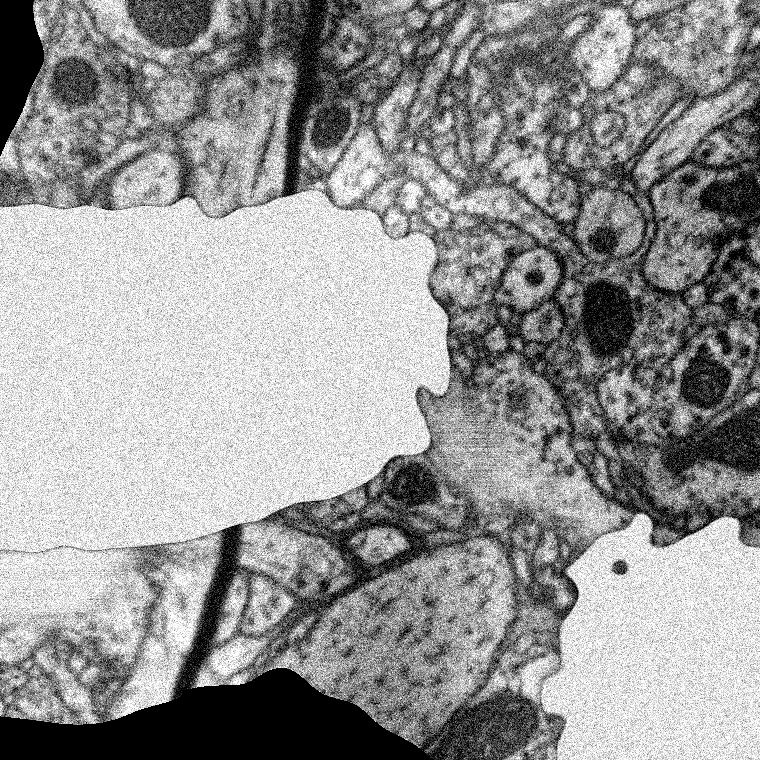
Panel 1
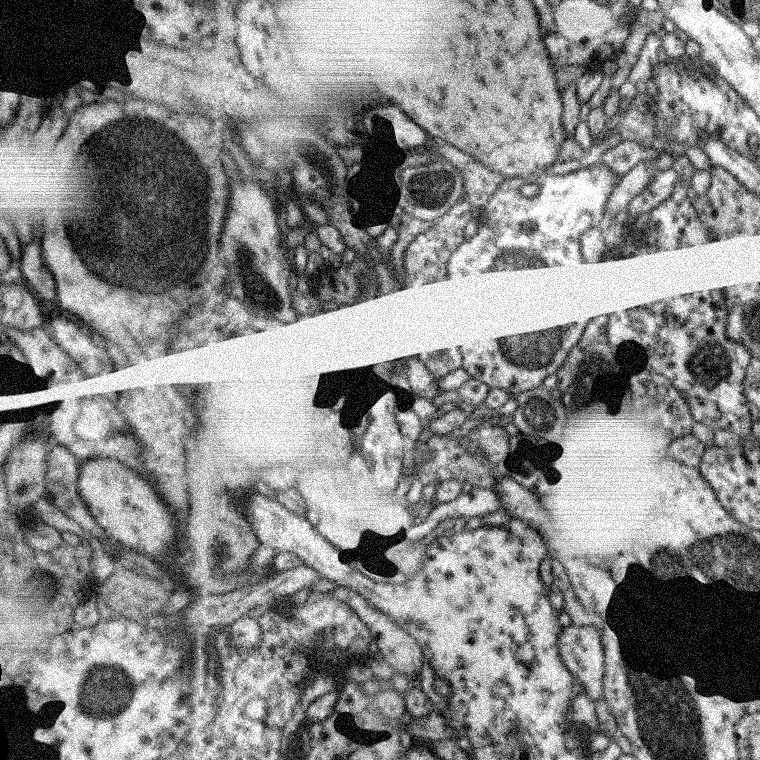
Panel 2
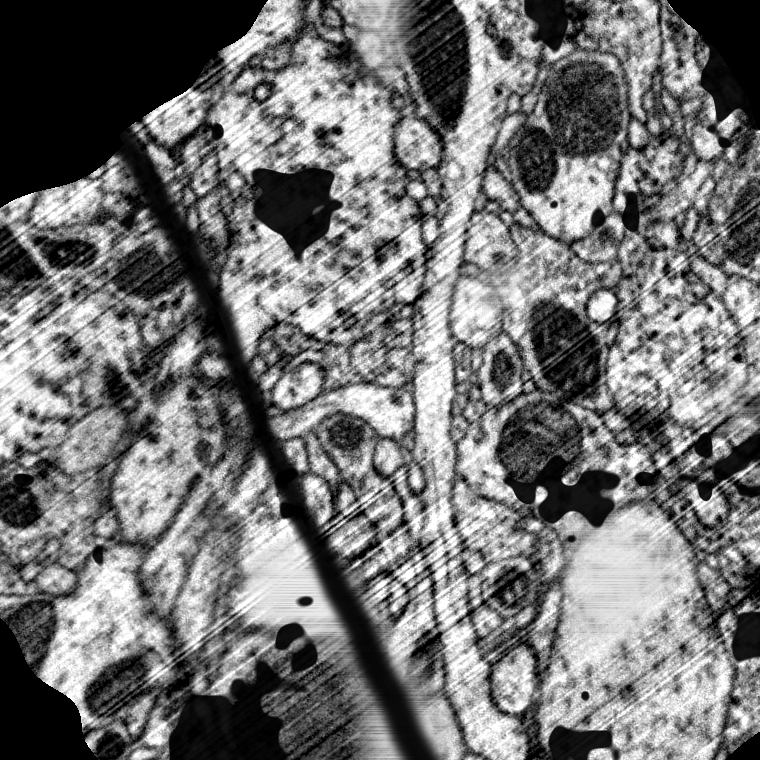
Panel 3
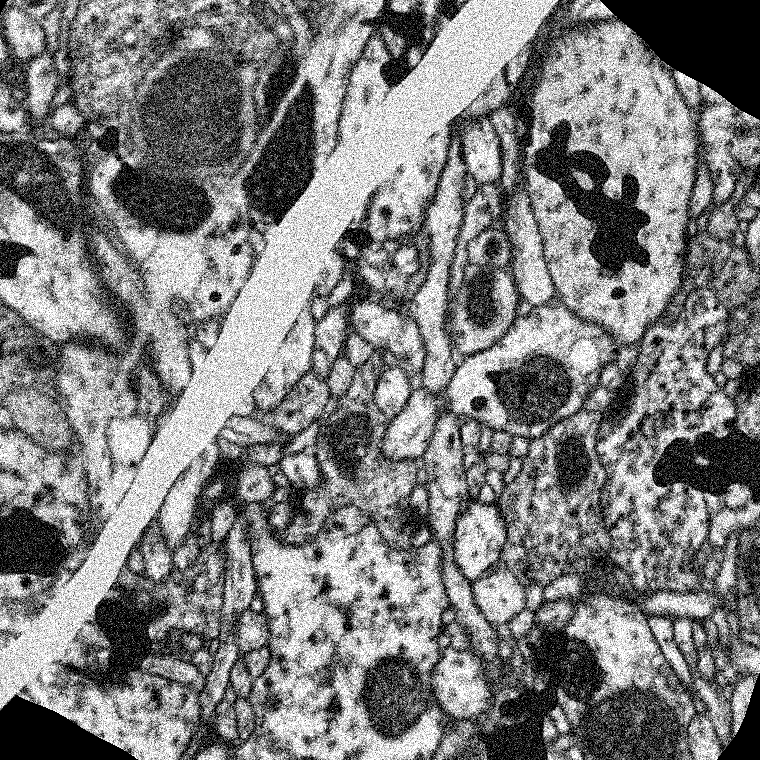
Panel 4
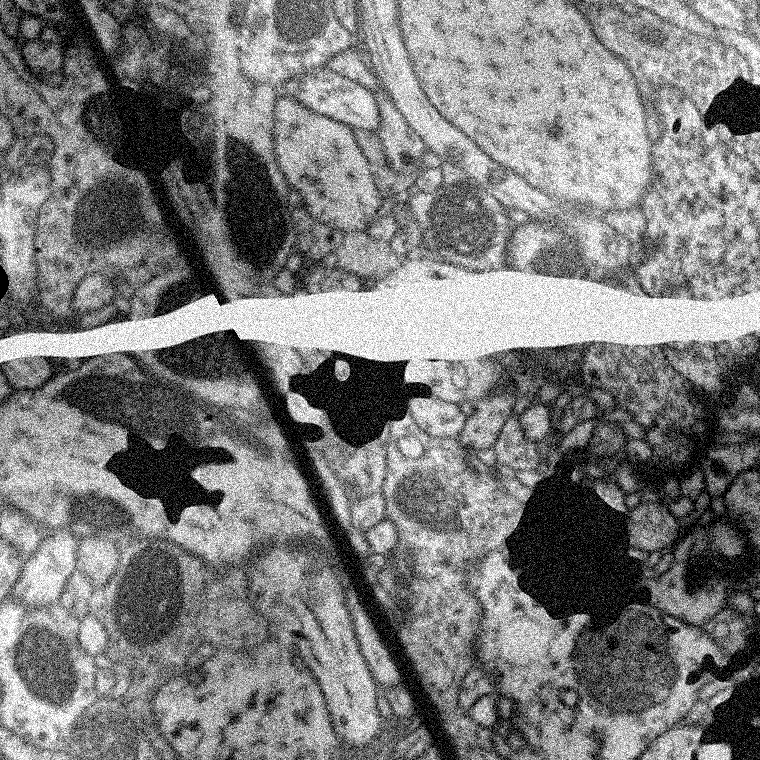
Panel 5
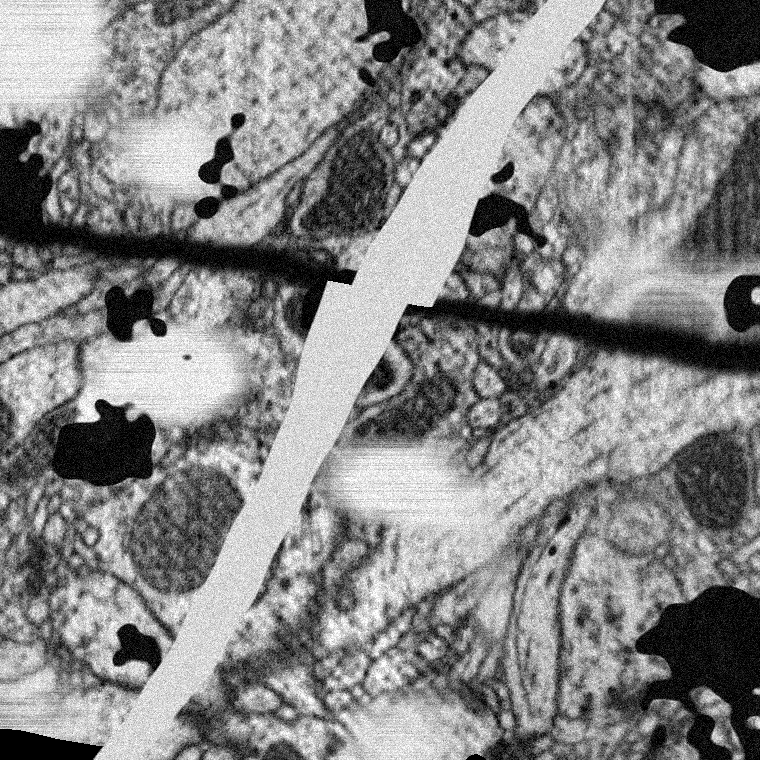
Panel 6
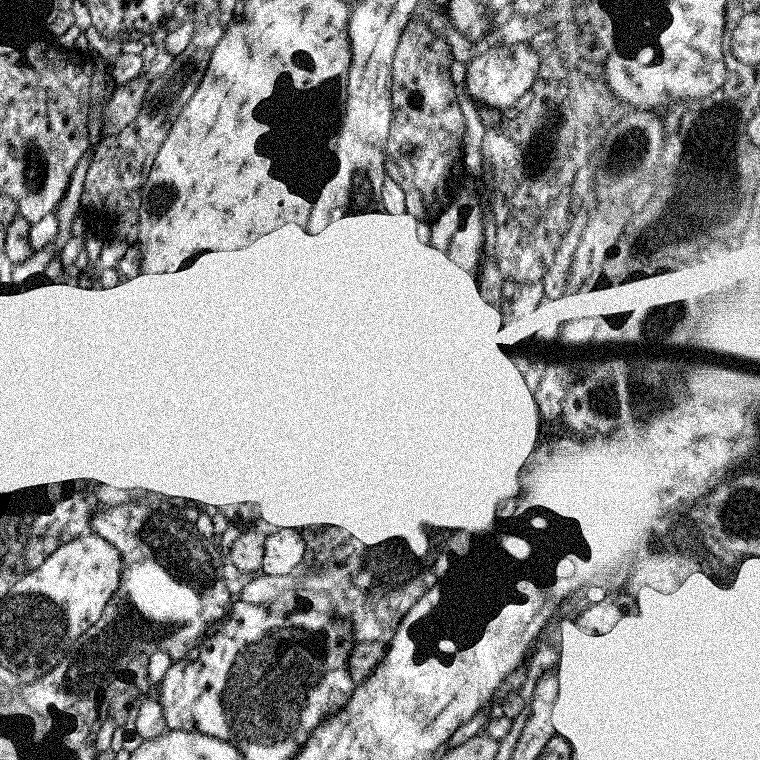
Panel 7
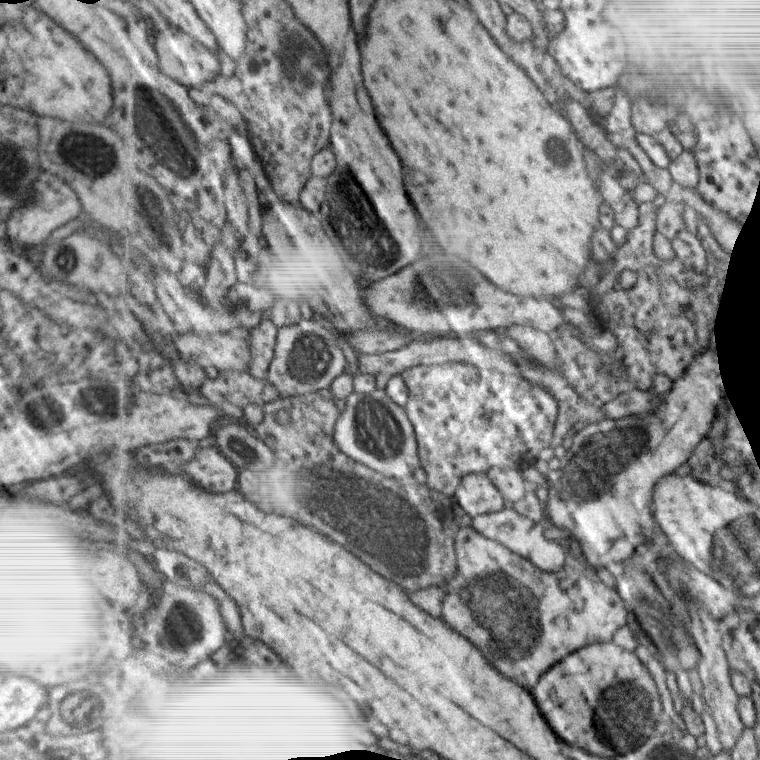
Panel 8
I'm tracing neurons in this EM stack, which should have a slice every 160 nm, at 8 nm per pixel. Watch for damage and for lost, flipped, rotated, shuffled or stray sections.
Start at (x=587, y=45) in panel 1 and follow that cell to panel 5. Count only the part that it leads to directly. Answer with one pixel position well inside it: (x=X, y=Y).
(x=710, y=562)

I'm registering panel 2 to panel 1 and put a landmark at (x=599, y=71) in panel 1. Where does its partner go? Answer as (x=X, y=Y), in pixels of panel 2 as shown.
(x=563, y=657)

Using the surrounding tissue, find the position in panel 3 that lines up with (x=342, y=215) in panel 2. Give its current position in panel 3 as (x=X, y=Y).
(x=416, y=618)

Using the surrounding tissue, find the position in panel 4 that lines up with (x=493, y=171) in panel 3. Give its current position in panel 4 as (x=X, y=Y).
(x=512, y=657)

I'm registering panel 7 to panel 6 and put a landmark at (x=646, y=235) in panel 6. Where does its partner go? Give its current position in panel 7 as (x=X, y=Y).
(x=619, y=236)

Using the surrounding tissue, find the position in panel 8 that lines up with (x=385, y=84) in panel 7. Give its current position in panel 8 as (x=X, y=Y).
(x=316, y=73)

